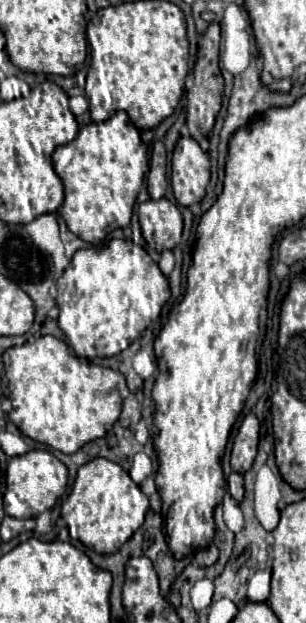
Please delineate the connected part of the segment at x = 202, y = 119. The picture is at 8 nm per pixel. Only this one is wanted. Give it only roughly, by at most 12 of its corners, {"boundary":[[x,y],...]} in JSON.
{"boundary":[[210,22],[186,94],[190,136],[210,134],[222,104],[220,24]]}

